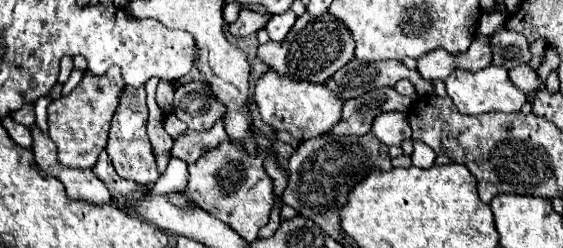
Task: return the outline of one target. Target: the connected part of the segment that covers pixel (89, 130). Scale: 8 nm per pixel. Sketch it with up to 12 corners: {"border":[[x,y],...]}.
{"border":[[86,72],[48,106],[58,162],[92,168],[124,80]]}

